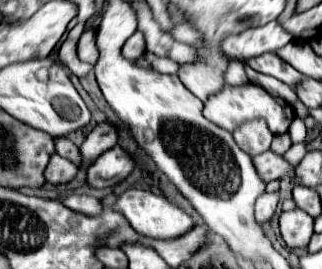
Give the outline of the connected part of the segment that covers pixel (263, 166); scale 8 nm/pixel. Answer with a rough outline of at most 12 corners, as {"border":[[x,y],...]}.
{"border":[[271,150],[253,164],[263,182],[293,172],[293,166]]}

